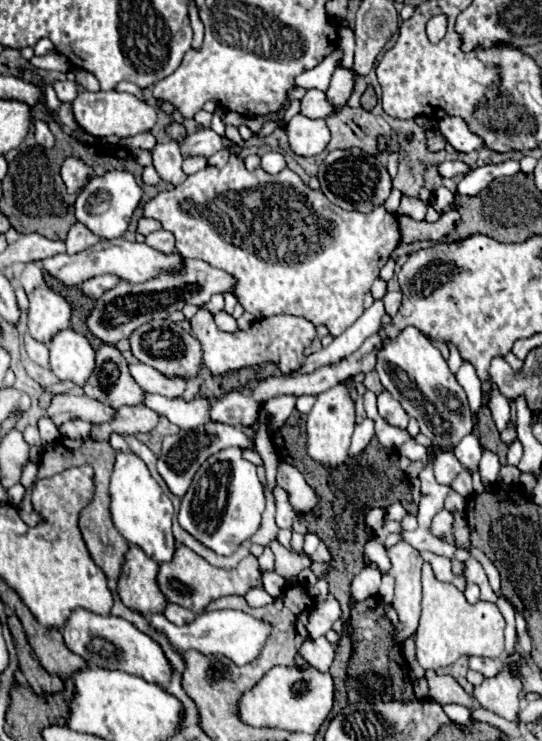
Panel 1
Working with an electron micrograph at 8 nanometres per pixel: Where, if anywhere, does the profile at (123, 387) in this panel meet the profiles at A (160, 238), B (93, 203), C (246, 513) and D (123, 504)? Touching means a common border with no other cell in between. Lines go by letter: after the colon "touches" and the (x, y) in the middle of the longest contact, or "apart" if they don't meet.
A: apart
B: apart
C: apart
D: apart

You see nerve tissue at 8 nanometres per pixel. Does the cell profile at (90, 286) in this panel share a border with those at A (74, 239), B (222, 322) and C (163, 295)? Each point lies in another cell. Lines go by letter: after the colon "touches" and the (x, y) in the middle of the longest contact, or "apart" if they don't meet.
A: apart
B: apart
C: touches (107, 290)

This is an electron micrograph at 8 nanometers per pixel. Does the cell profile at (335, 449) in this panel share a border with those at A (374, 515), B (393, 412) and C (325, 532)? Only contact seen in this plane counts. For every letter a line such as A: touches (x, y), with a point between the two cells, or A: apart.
A: apart
B: apart
C: touches (313, 458)

